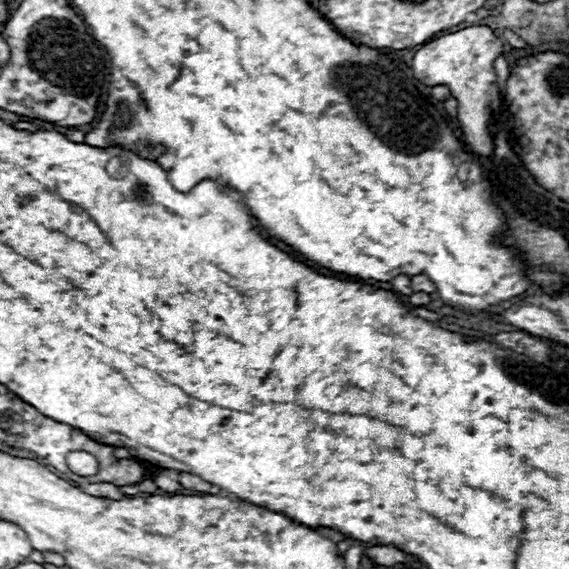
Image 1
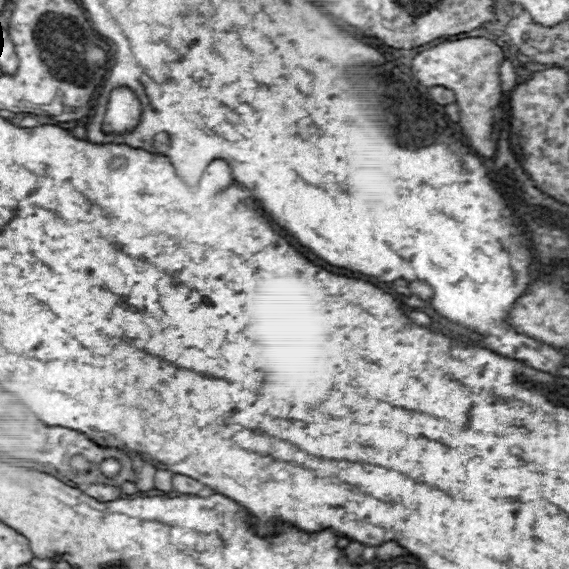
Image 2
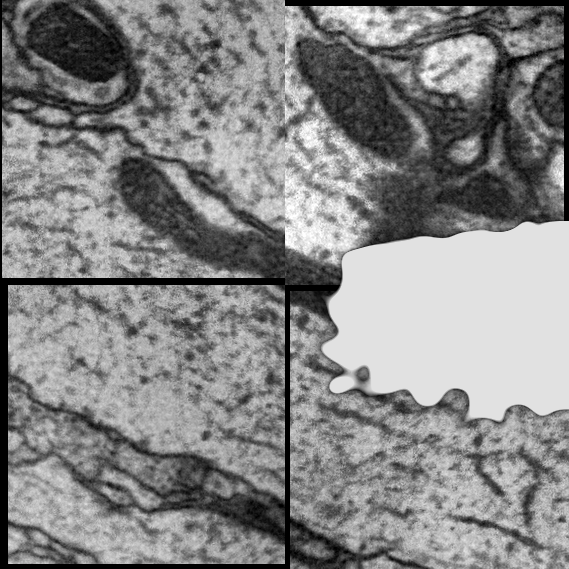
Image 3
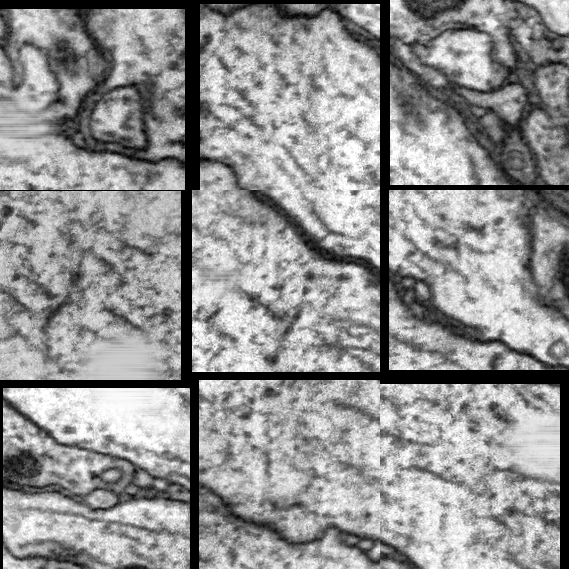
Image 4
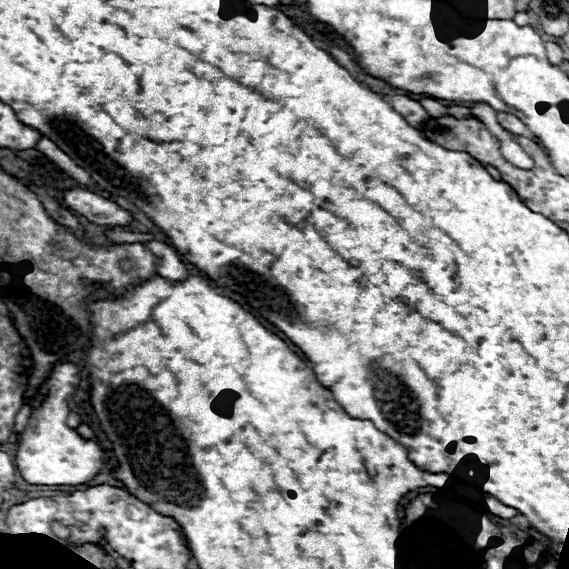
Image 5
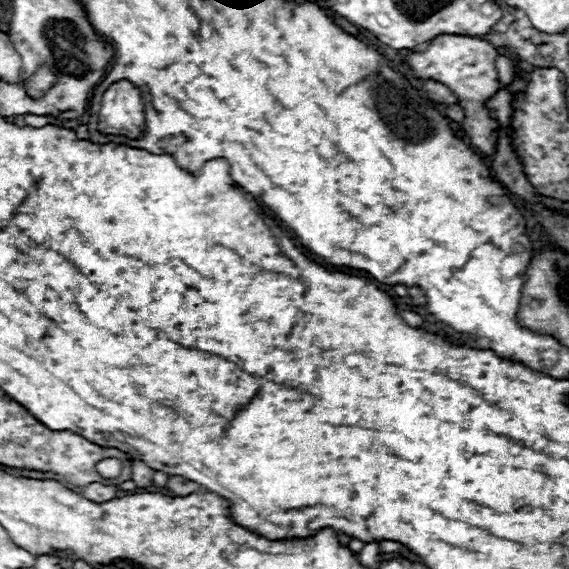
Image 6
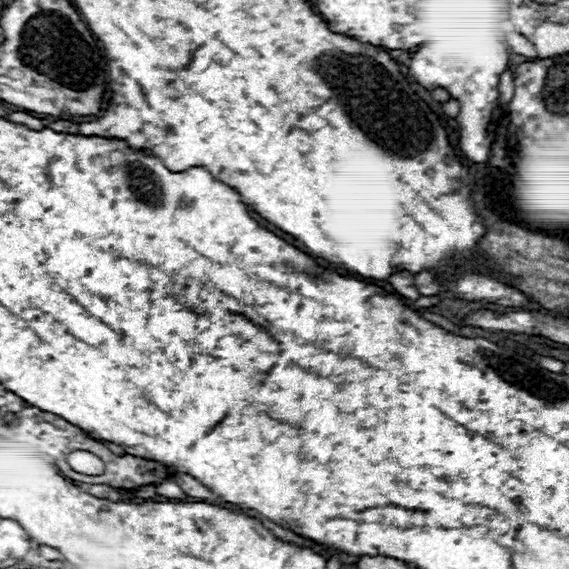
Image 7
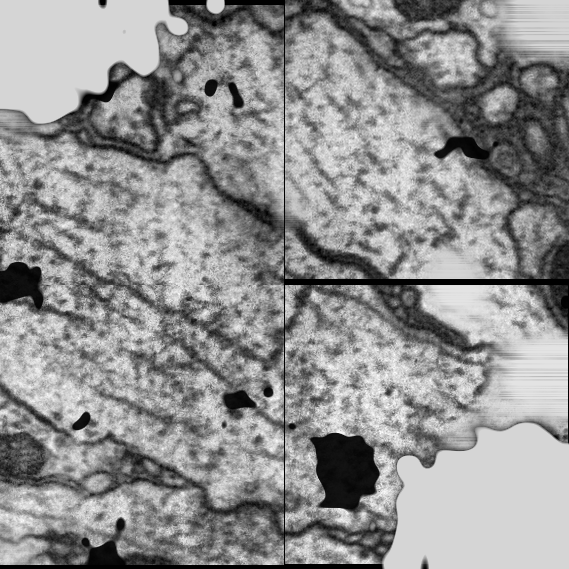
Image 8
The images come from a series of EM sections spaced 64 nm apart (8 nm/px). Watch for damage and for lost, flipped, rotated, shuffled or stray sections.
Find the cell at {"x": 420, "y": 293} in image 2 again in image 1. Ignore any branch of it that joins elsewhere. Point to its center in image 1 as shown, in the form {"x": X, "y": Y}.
{"x": 421, "y": 283}

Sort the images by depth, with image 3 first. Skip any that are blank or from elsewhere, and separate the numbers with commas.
3, 5, 7, 1, 2, 6, 4, 8

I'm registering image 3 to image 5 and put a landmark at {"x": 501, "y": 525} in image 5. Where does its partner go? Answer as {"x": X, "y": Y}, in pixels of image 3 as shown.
{"x": 23, "y": 90}

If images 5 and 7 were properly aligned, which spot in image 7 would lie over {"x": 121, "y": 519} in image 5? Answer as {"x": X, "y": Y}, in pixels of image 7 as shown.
{"x": 384, "y": 19}

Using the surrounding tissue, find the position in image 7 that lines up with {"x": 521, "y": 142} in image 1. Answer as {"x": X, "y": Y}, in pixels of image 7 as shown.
{"x": 519, "y": 151}

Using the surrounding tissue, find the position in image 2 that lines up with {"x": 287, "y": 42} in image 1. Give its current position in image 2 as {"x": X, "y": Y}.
{"x": 287, "y": 38}

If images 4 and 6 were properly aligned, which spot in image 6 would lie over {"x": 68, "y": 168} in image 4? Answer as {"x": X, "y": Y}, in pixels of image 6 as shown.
{"x": 73, "y": 160}

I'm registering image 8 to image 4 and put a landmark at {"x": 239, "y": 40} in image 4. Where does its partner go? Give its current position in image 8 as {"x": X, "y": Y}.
{"x": 228, "y": 40}

